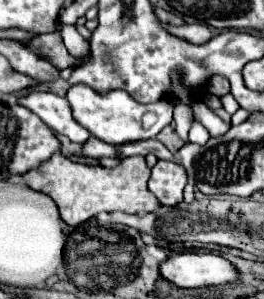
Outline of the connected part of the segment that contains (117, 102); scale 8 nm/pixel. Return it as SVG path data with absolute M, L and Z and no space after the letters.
M76 84L66 94L74 118L90 130L96 138L108 142L108 144L124 144L124 142L136 142L136 140L148 140L156 138L158 132L172 122L172 100L166 96L162 102L154 104L138 104L134 98L130 98L124 90L110 90L108 94L98 94L86 84Z

